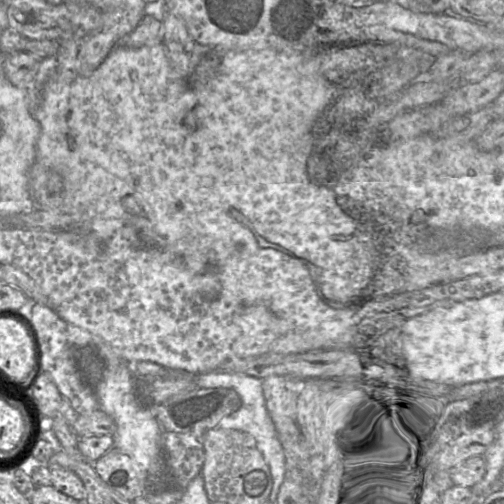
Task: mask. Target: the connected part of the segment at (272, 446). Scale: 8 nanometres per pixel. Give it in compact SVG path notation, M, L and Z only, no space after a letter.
M212 371L195 376L195 383L199 388L227 388L234 390L240 397L241 406L232 415L225 417L218 425L223 429L235 429L251 434L264 461L269 466L272 476L273 486L267 502L276 503L278 491L284 480L285 474L285 454L279 441L274 423L266 408L264 399L263 382L257 378L244 374L237 374L227 371Z

